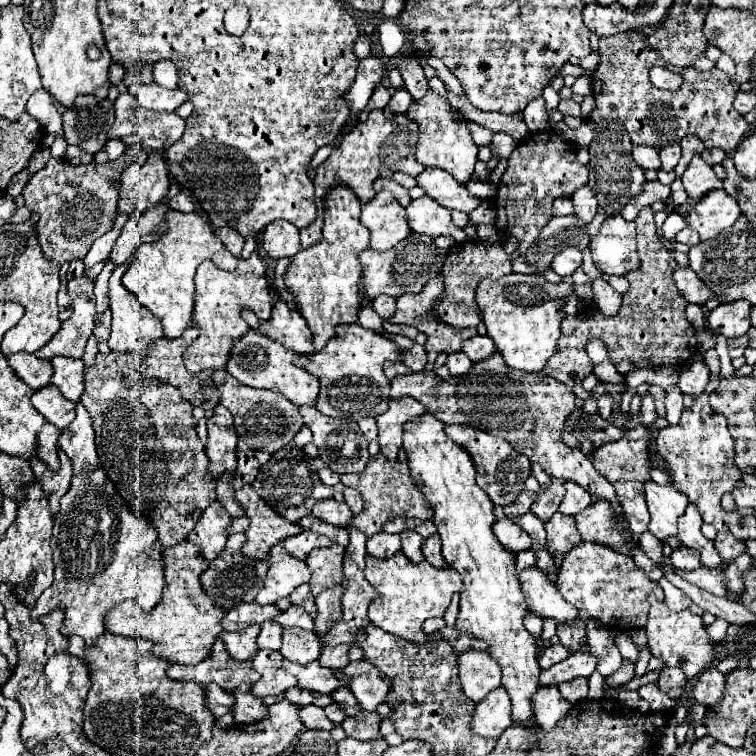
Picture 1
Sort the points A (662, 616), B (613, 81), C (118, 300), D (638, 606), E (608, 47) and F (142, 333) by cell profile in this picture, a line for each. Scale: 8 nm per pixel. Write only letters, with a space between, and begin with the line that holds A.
A
B E
C F
D

